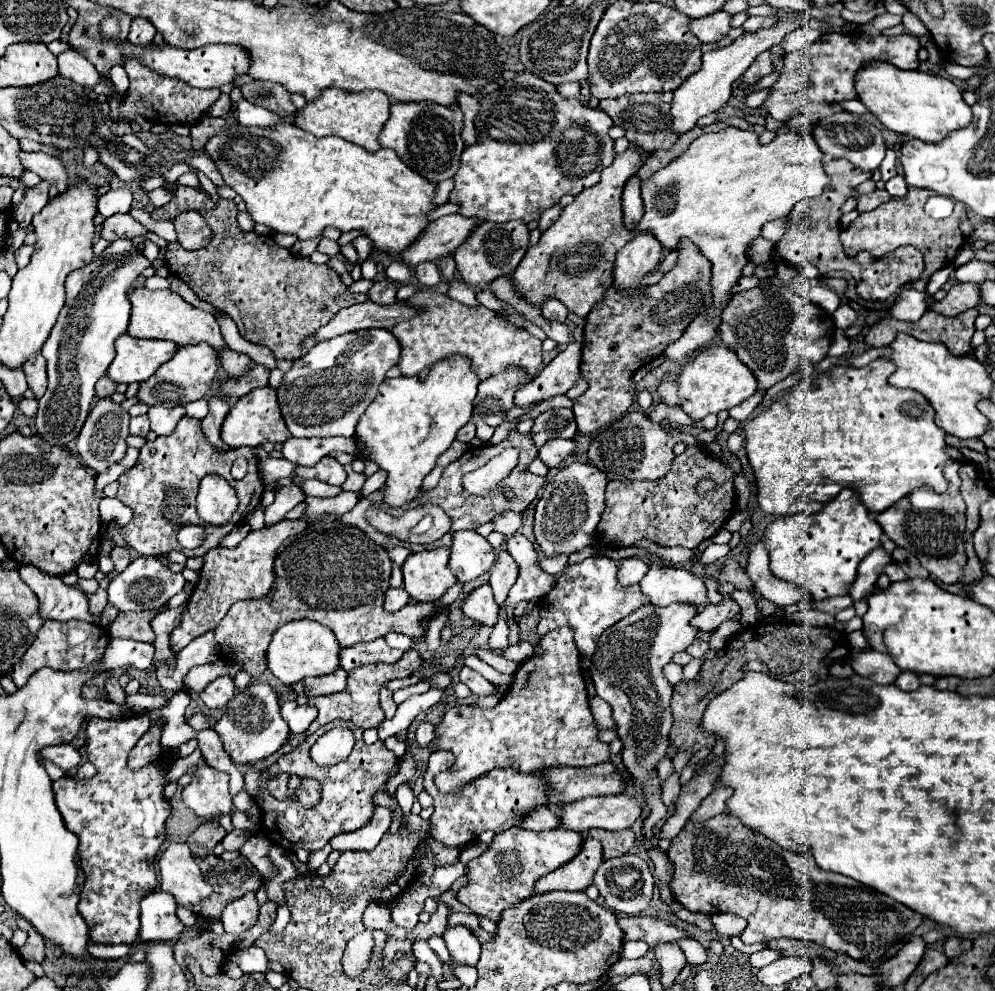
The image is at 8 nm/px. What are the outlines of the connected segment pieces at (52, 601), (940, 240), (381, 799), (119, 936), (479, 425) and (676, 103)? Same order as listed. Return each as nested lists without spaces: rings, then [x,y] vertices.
[[[24,564],[18,568],[22,580],[40,600],[40,616],[44,620],[86,620],[100,624],[100,616],[88,608],[86,594],[76,586],[66,586],[60,576],[50,576],[40,568]]]
[[[908,188],[906,196],[902,196],[902,198],[890,198],[886,204],[878,206],[876,210],[860,214],[840,234],[840,240],[844,244],[844,252],[848,256],[856,256],[858,252],[866,250],[872,256],[886,256],[888,252],[894,252],[898,246],[914,244],[916,248],[920,248],[926,254],[926,268],[924,268],[924,274],[920,278],[920,290],[924,290],[926,282],[930,280],[930,276],[936,270],[954,264],[956,254],[964,246],[962,232],[950,232],[950,234],[946,234],[940,228],[938,220],[932,220],[930,216],[924,214],[922,206],[924,206],[924,202],[926,202],[926,198],[930,194],[934,194],[934,192],[926,192],[926,190],[920,190],[920,188]]]
[[[379,791],[373,796],[374,804],[379,804],[381,806],[388,806],[392,811],[392,818],[395,817],[395,810],[398,807],[398,802],[395,796],[389,796],[387,793],[383,791]]]
[[[150,714],[122,716],[116,720],[88,718],[86,722],[86,756],[98,768],[98,774],[88,780],[76,780],[72,776],[64,776],[52,784],[56,806],[64,818],[64,824],[70,832],[74,832],[80,840],[80,866],[86,874],[86,882],[82,886],[82,900],[78,904],[80,914],[84,916],[90,928],[90,940],[96,944],[132,944],[138,936],[140,928],[140,900],[154,892],[156,888],[156,870],[154,856],[158,854],[162,842],[166,840],[164,822],[172,814],[172,804],[164,798],[164,788],[168,784],[168,756],[160,756],[158,760],[142,766],[140,770],[132,770],[128,766],[128,754],[140,736],[150,728]]]
[[[473,414],[471,420],[476,426],[476,436],[484,442],[488,442],[494,434],[495,428],[490,427],[481,416]]]
[[[784,8],[784,10],[778,10],[778,24],[774,24],[774,28],[766,28],[766,30],[756,30],[756,32],[746,32],[742,34],[740,38],[736,38],[730,46],[726,48],[718,48],[718,50],[712,50],[712,52],[706,52],[702,56],[702,68],[698,72],[694,72],[692,76],[688,76],[684,80],[684,84],[680,88],[674,90],[674,100],[672,100],[672,126],[676,132],[684,134],[688,132],[696,122],[698,118],[726,106],[728,98],[732,96],[732,84],[736,80],[740,80],[740,76],[746,72],[746,68],[754,62],[754,58],[764,52],[764,50],[770,50],[772,46],[780,44],[782,38],[788,34],[788,32],[794,32],[796,28],[800,28],[804,22],[802,20],[796,20],[794,18],[794,12]]]

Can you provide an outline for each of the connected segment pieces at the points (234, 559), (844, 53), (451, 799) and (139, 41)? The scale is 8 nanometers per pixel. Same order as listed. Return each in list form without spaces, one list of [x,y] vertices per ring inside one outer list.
[[[280,520],[278,524],[264,526],[262,530],[252,530],[236,548],[212,548],[204,556],[204,566],[200,570],[200,580],[184,606],[182,622],[170,632],[170,646],[174,652],[182,650],[194,638],[210,632],[226,616],[230,606],[240,600],[262,600],[268,596],[274,586],[274,558],[278,546],[294,534],[300,534],[306,528],[306,520]]]
[[[858,32],[850,34],[822,34],[812,46],[784,54],[784,70],[776,84],[770,88],[768,98],[760,108],[766,110],[768,116],[786,122],[792,116],[804,114],[806,106],[816,104],[838,104],[844,100],[858,98],[854,80],[858,70],[862,70],[866,64],[872,62],[890,62],[902,70],[918,70],[918,38],[904,34],[904,36],[864,36]]]
[[[432,752],[428,760],[428,770],[424,774],[424,790],[434,798],[434,814],[430,816],[430,834],[434,840],[452,846],[452,848],[462,848],[468,842],[474,842],[474,838],[484,832],[502,832],[508,830],[524,816],[528,810],[546,804],[546,792],[542,786],[542,780],[538,776],[526,776],[516,770],[492,770],[490,774],[482,776],[476,780],[476,788],[466,790],[462,788],[456,794],[442,794],[438,792],[434,784],[434,776],[442,770],[448,770],[454,762],[454,756],[450,752]]]
[[[134,18],[132,26],[130,26],[130,34],[128,34],[128,42],[136,44],[136,46],[146,46],[152,42],[156,34],[156,28],[146,20],[146,18]]]

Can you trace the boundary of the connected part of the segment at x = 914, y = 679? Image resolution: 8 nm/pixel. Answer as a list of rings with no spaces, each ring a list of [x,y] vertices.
[[[902,672],[898,678],[896,678],[896,682],[894,682],[898,688],[902,688],[904,692],[912,692],[912,690],[916,690],[918,686],[920,686],[920,678],[918,678],[918,674],[914,674],[914,672]]]

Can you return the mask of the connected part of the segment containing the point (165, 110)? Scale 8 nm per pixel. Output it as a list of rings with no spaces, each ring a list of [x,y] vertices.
[[[126,60],[124,70],[130,78],[130,88],[128,88],[128,92],[122,100],[122,106],[120,106],[120,120],[122,122],[134,122],[136,116],[142,116],[142,118],[150,120],[152,124],[162,122],[162,124],[192,126],[208,112],[208,108],[222,94],[218,88],[198,90],[198,88],[190,88],[182,80],[174,80],[174,78],[168,78],[168,76],[158,76],[158,72],[150,72],[150,68],[146,68],[144,64],[138,64],[136,60]]]

